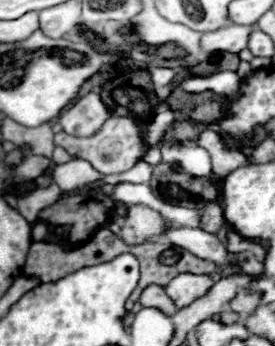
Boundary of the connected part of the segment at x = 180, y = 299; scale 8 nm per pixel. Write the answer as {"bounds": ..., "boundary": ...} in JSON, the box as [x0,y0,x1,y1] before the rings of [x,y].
{"bounds":[166,274,214,308],"boundary":[[[180,274],[166,286],[166,294],[174,300],[178,308],[184,308],[184,304],[190,304],[192,300],[196,300],[196,296],[202,296],[212,284],[214,280],[210,276]]]}

